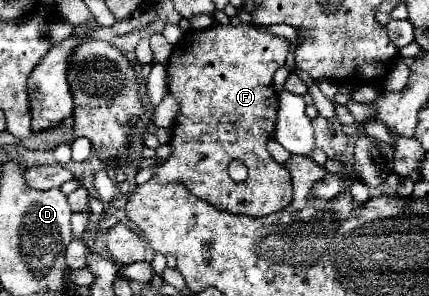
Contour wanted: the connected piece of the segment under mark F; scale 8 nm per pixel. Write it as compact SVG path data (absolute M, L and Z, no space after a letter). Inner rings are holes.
M239 23L239 25L213 25L209 29L201 29L201 31L195 31L195 29L189 29L181 41L173 47L173 53L169 57L169 65L167 65L167 81L169 81L169 91L175 95L175 99L179 101L181 105L181 111L179 111L179 117L177 117L177 125L173 129L173 139L171 139L171 155L167 159L167 163L163 163L159 169L157 169L157 179L159 181L183 181L187 185L189 191L193 191L199 199L215 205L217 209L223 209L227 213L235 213L235 215L249 215L249 217L265 217L265 215L271 215L271 213L277 213L281 209L285 209L289 203L291 203L291 177L289 173L285 171L283 165L279 165L265 149L265 143L267 139L274 137L275 132L275 119L277 119L277 93L273 89L273 73L283 67L287 55L289 55L289 49L291 49L293 41L289 41L287 37L279 37L279 35L273 35L269 31L263 31L263 29L255 29L255 25L245 25L245 23ZM233 159L239 159L245 163L245 167L249 169L249 175L245 181L237 183L229 177L227 173L227 167Z

